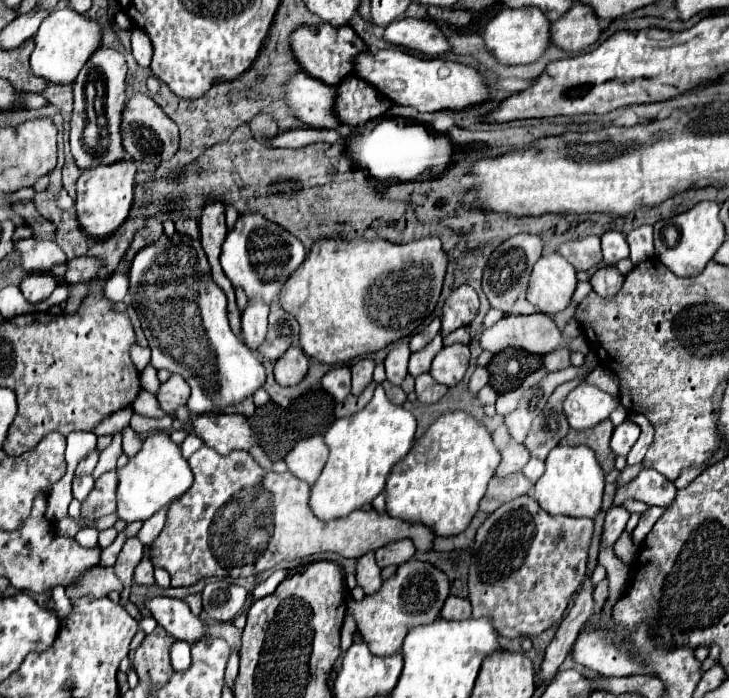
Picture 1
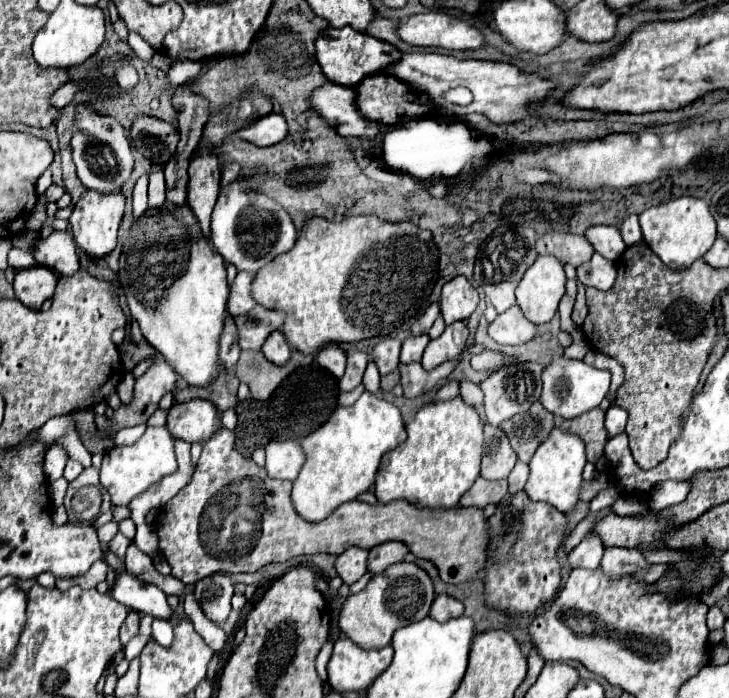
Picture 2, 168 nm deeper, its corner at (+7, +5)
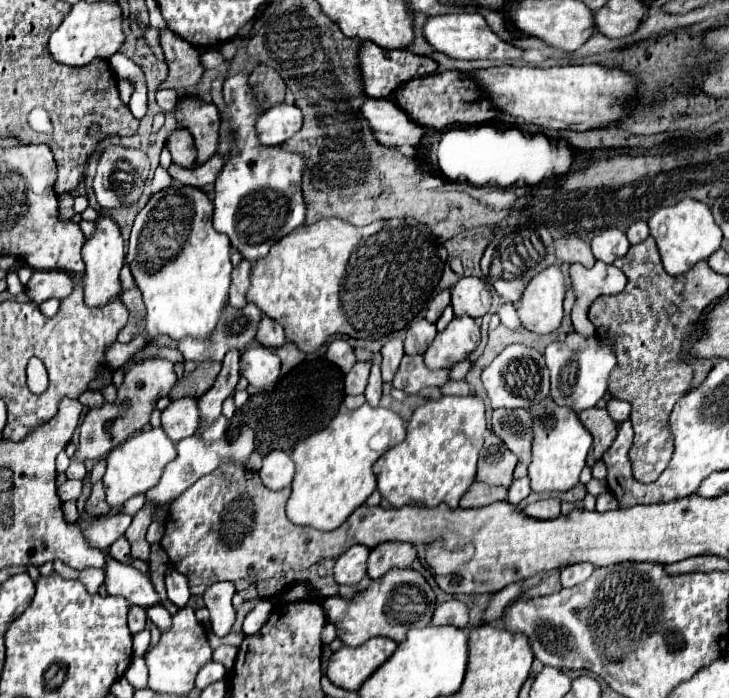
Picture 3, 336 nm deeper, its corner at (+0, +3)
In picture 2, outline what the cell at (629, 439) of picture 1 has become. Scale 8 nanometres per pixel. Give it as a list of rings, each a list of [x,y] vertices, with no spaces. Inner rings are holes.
[[[611,406],[605,416],[605,428],[609,438],[617,436],[619,432],[625,432],[625,426],[627,426],[627,412],[619,406]]]

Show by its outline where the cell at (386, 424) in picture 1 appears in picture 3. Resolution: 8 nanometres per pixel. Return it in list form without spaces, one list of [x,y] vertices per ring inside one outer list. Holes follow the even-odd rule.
[[[364,404],[356,410],[342,410],[320,432],[298,442],[292,450],[296,476],[292,494],[286,504],[290,522],[312,526],[318,530],[338,528],[366,498],[376,490],[372,464],[406,436],[404,420],[388,408],[372,408]]]

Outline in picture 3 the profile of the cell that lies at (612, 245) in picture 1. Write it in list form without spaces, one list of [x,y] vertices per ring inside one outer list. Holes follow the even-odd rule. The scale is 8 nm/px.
[[[606,230],[592,238],[592,254],[596,260],[602,260],[606,264],[612,264],[616,258],[624,256],[630,248],[630,242],[624,232],[620,230]]]

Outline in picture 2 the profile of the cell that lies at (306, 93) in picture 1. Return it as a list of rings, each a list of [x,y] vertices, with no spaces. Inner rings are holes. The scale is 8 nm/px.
[[[325,82],[311,94],[309,102],[313,110],[331,126],[335,126],[335,130],[345,138],[375,138],[379,132],[377,122],[367,124],[367,118],[359,116],[355,108],[355,88]]]

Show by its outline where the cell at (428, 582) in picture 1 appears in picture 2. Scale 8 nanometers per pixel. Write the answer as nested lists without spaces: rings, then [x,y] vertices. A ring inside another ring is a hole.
[[[399,562],[387,568],[387,572],[375,574],[365,590],[351,594],[343,602],[339,614],[339,628],[365,650],[385,648],[397,628],[423,620],[429,614],[433,598],[435,590],[429,574],[413,562]]]

